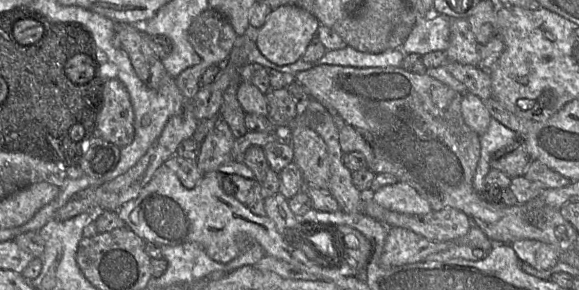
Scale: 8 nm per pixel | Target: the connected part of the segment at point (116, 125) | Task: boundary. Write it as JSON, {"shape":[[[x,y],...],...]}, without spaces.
{"shape":[[[110,75],[103,88],[103,107],[97,116],[97,135],[122,148],[134,140],[134,111],[124,84]]]}

